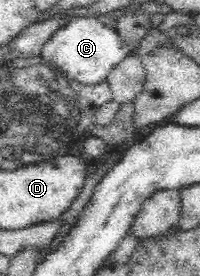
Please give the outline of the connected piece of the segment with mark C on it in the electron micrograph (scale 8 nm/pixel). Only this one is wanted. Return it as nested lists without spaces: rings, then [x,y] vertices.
[[[75,16],[55,30],[49,41],[45,41],[40,55],[51,65],[70,74],[80,84],[97,85],[99,82],[106,82],[107,75],[115,65],[134,52],[135,46],[124,44],[115,29],[98,18]]]

